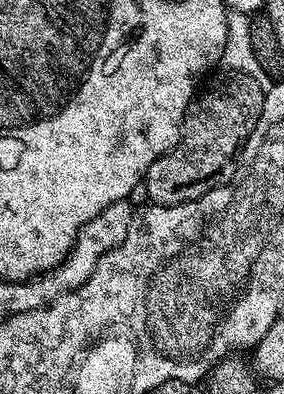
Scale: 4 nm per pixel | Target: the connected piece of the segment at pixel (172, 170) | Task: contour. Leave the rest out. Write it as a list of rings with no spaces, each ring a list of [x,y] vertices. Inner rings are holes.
[[[228,69],[223,73],[210,77],[210,84],[207,91],[203,91],[198,98],[187,108],[186,117],[183,119],[182,134],[171,151],[165,153],[153,166],[149,166],[145,177],[145,189],[147,188],[147,200],[152,204],[180,204],[201,198],[209,190],[220,188],[222,184],[228,183],[231,176],[236,175],[235,156],[251,136],[259,121],[261,110],[264,106],[265,90],[255,78],[239,71]]]

